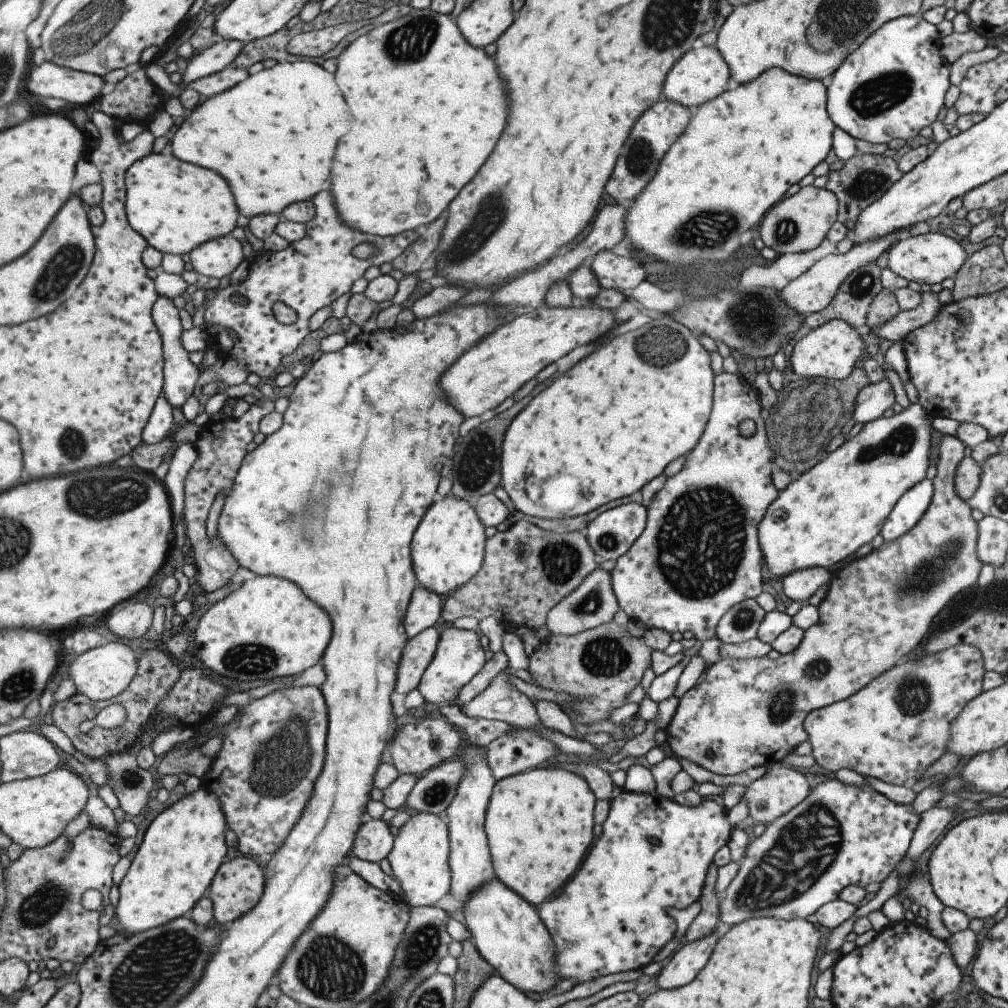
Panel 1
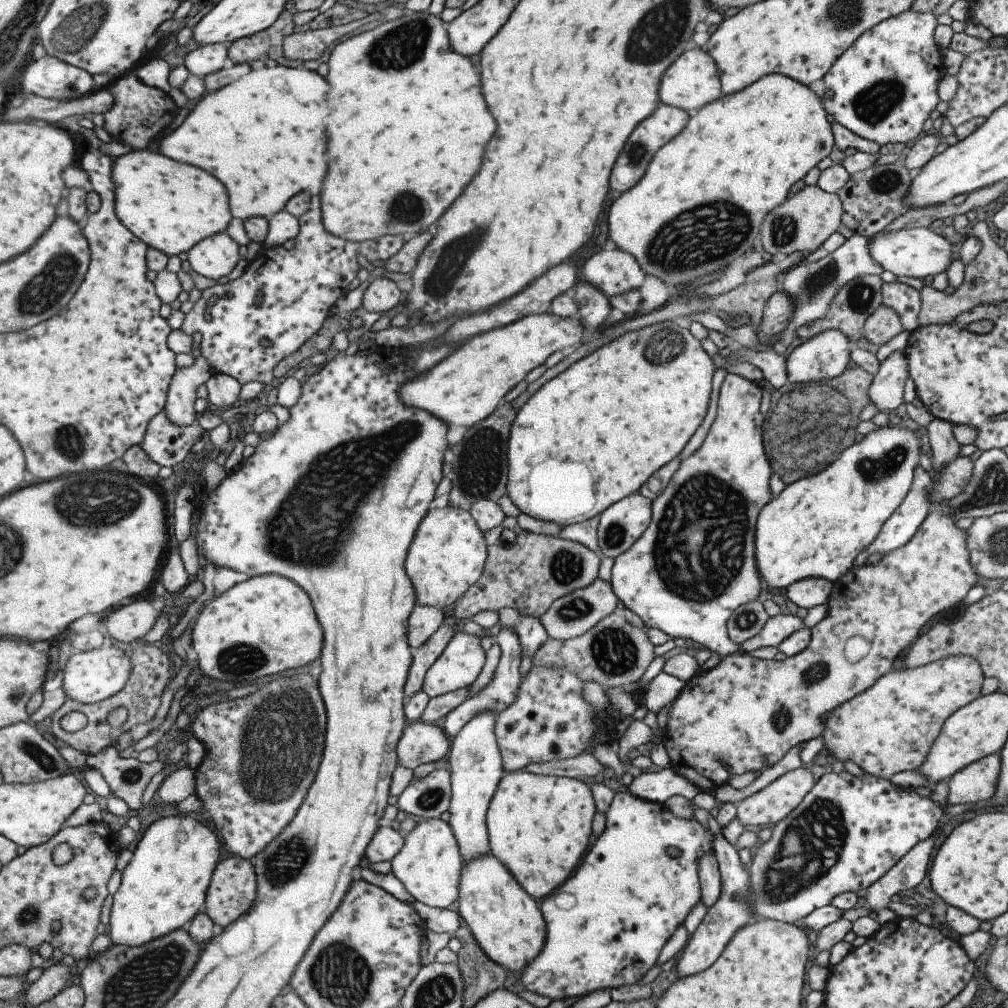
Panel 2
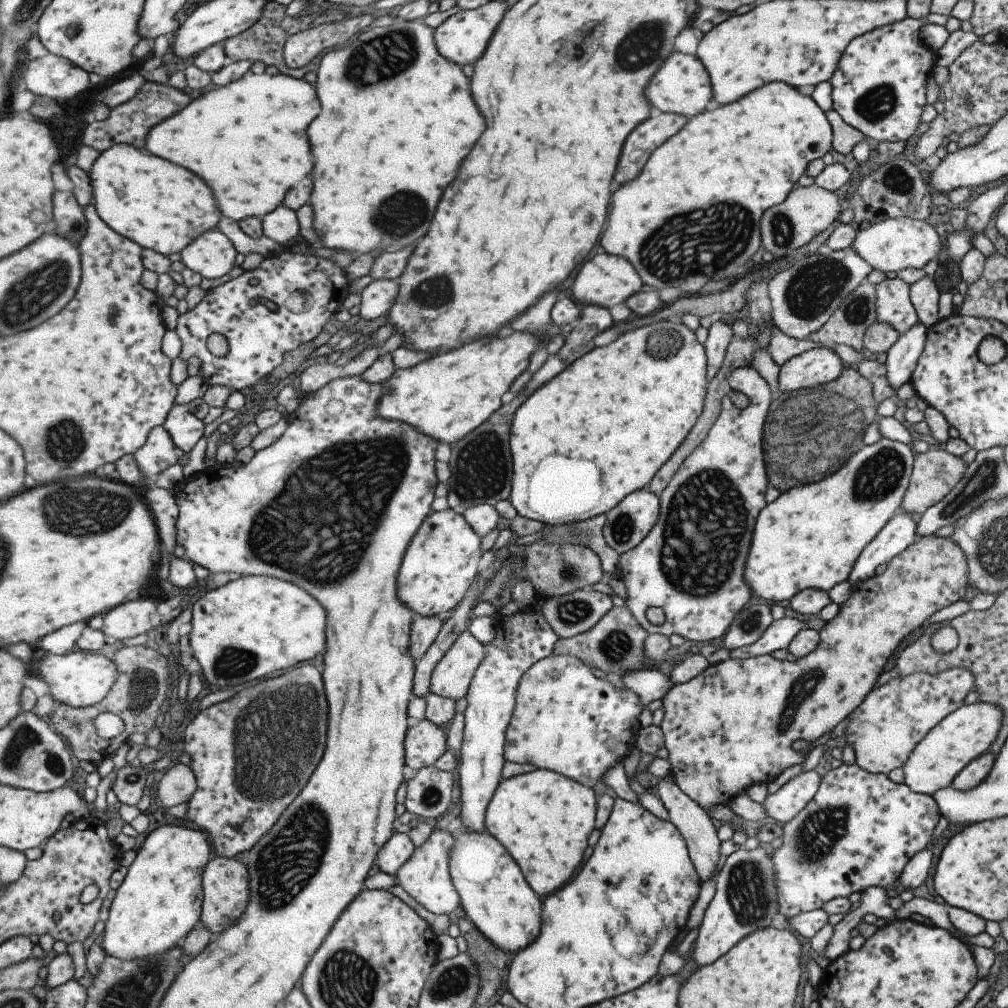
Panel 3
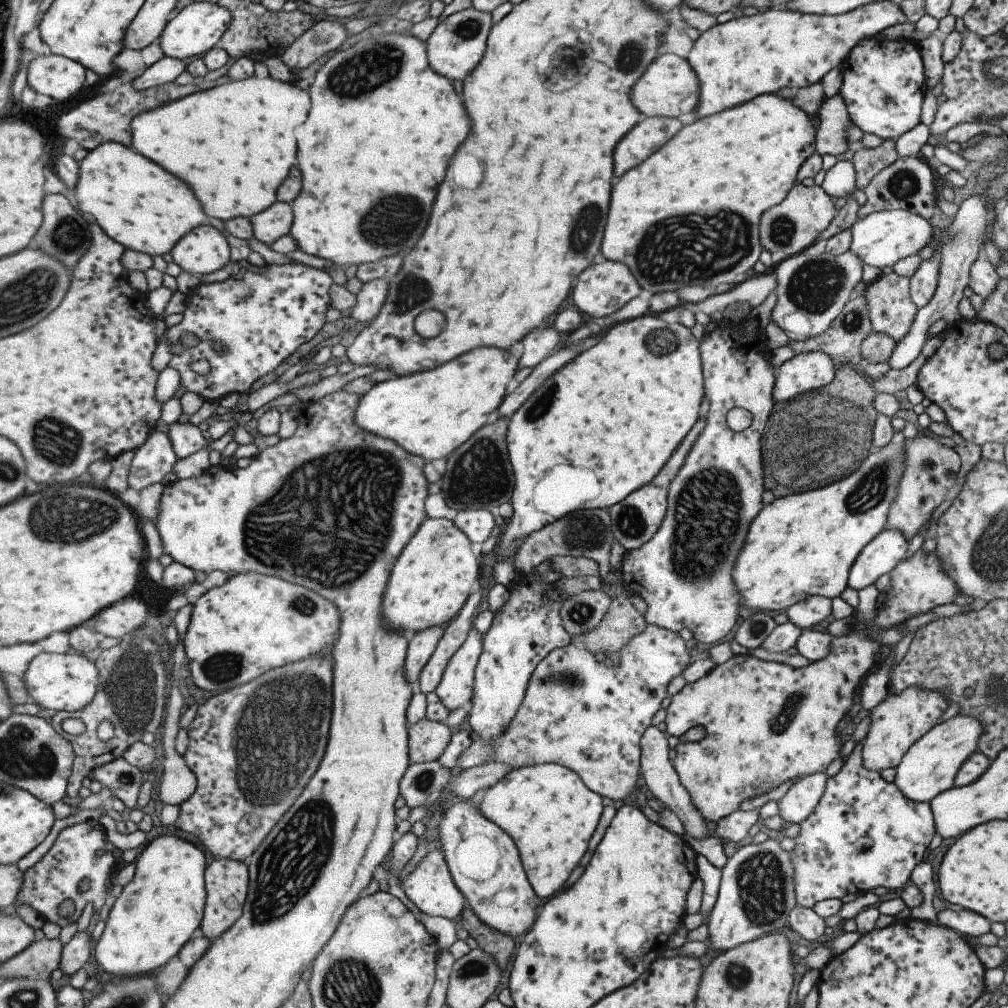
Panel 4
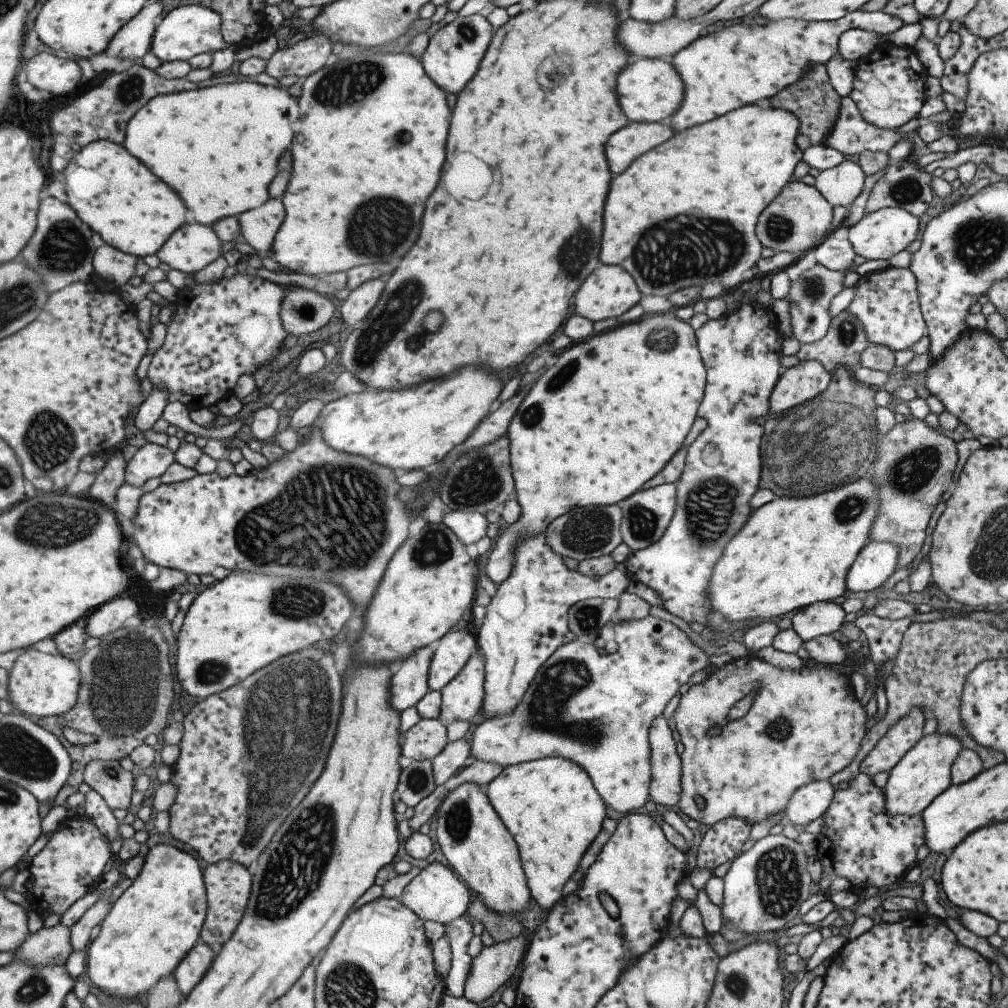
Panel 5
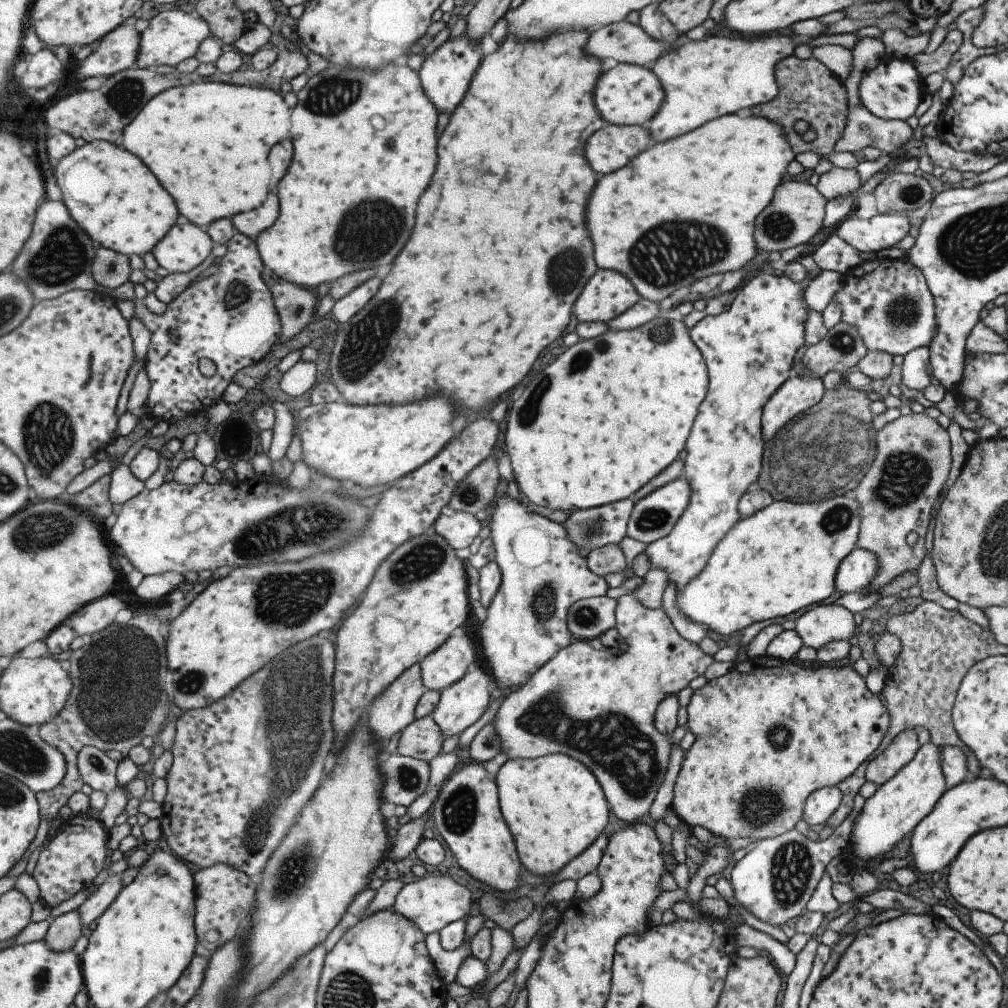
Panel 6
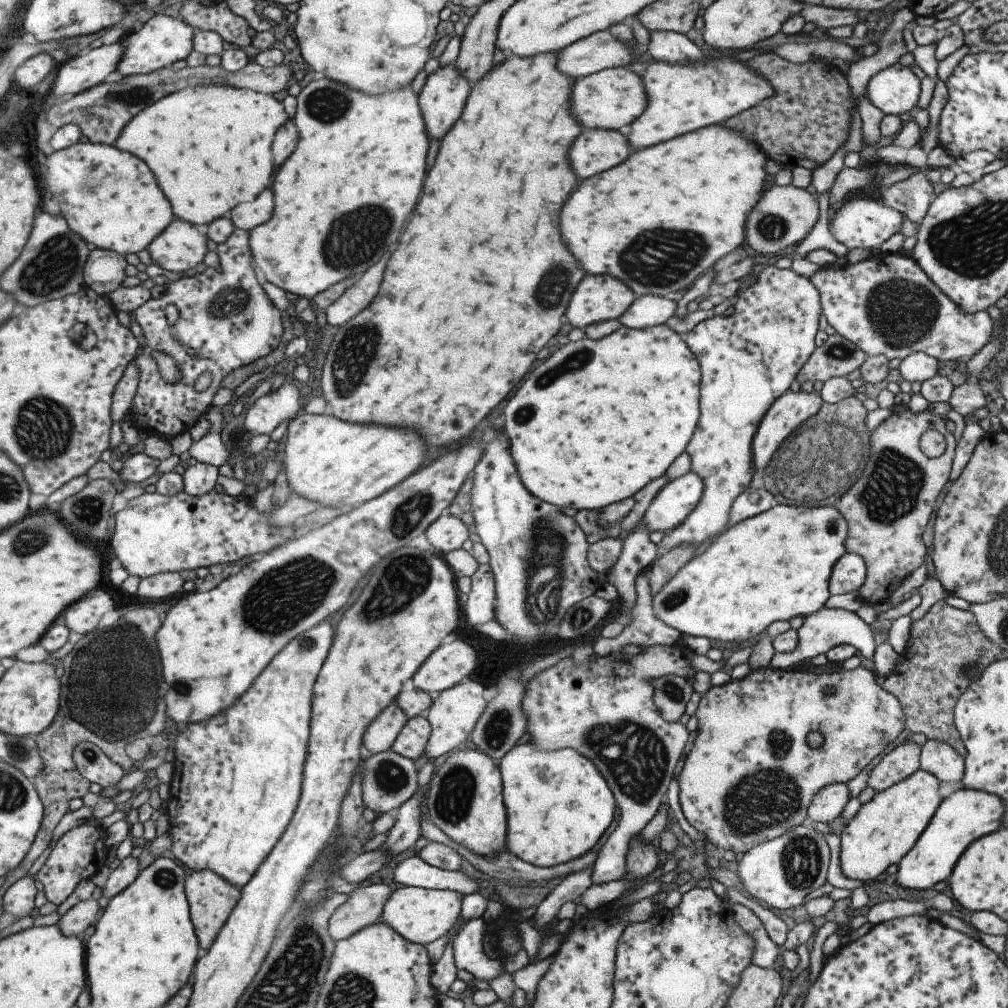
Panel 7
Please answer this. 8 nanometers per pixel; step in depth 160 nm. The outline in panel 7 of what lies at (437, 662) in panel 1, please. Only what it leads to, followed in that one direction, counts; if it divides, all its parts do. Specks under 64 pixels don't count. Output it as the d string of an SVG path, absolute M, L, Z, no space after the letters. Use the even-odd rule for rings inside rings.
M467 679L461 684L454 684L451 688L441 691L437 699L430 704L426 712L430 724L430 735L424 748L424 754L429 757L429 760L433 760L453 748L461 748L468 744L471 731L486 705L481 695L483 688L480 683Z

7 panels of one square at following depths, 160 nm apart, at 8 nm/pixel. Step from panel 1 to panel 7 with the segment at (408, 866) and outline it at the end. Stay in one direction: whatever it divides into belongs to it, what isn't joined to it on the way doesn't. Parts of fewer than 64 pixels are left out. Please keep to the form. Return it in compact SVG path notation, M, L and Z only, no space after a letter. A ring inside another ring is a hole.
M403 886L394 890L385 901L380 920L388 924L403 939L410 943L425 946L441 936L445 936L455 920L460 916L458 892L449 889L426 889L423 887Z

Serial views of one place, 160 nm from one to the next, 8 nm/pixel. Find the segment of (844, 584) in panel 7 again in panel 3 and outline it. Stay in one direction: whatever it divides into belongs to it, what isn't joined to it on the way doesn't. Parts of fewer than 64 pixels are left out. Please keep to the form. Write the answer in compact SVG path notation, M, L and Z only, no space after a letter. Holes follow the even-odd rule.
M898 511L881 528L880 532L863 550L861 555L855 560L848 582L859 584L871 579L875 575L875 568L881 564L887 564L908 548L914 541L916 520L915 516Z

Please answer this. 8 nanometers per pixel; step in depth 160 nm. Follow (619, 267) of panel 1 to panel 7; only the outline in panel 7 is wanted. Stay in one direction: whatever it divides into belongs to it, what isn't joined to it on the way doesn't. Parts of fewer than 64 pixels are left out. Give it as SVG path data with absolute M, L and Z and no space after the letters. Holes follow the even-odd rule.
M587 275L579 281L569 299L564 315L570 327L584 329L593 323L600 323L609 319L618 319L627 307L635 300L634 292L627 288L618 278L605 275Z

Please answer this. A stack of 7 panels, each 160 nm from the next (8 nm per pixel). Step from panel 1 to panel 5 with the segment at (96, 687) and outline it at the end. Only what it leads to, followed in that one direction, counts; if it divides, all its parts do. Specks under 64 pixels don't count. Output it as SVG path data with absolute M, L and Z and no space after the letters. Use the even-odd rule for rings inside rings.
M26 652L15 662L9 678L9 701L12 706L40 719L62 716L77 707L83 683L80 666L64 655Z

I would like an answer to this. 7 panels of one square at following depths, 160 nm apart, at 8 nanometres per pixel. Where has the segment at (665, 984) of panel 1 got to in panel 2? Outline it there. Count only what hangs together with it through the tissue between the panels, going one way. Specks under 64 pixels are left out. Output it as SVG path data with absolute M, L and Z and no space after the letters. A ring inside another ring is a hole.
M691 802L692 817L698 821L705 829L711 832L711 852L715 855L718 871L720 874L720 893L714 904L706 910L706 913L695 931L687 936L687 942L676 956L675 970L678 978L697 974L705 970L720 955L725 944L729 942L733 933L746 924L753 924L758 918L750 911L748 898L750 897L748 883L747 866L739 863L736 848L729 844L721 834L721 827L710 813L702 808L698 808Z

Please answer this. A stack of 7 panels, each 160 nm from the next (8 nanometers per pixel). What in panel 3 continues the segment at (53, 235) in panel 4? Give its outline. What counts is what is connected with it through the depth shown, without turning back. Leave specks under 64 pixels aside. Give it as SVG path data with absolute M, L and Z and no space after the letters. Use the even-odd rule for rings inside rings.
M57 191L53 196L53 222L56 224L53 232L71 240L73 244L80 245L88 234L88 221L84 210L79 206L73 191Z

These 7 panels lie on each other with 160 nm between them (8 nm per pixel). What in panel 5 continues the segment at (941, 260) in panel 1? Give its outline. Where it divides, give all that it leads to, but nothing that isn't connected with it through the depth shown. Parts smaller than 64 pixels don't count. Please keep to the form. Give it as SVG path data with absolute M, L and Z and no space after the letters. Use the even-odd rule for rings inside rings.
M885 207L873 213L867 213L854 226L847 227L841 235L851 244L853 252L861 260L889 260L913 242L918 230L917 217L896 207Z

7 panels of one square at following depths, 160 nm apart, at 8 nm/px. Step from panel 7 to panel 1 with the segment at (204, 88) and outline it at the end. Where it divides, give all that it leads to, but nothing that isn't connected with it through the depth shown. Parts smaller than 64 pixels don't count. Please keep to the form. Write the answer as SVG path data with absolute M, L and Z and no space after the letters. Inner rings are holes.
M297 60L291 63L276 63L271 68L262 69L254 75L249 75L247 80L240 82L231 90L211 97L200 104L184 120L179 130L174 134L169 150L181 160L221 173L221 176L224 176L229 184L232 185L232 191L236 196L241 215L247 216L249 219L257 215L277 215L290 204L296 203L297 201L311 201L317 192L329 190L329 168L331 168L331 160L333 160L333 154L335 154L335 146L337 146L339 136L345 134L347 128L349 128L349 120L351 120L351 116L349 116L347 104L343 102L341 92L339 92L339 88L333 82L333 74L327 74L321 65L314 64L313 62Z

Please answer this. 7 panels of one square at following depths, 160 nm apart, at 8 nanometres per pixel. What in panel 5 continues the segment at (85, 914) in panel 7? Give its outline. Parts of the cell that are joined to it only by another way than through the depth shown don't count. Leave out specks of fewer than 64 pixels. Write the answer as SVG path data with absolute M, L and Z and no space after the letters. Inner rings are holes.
M57 924L30 934L28 940L16 951L16 960L25 960L36 966L65 964L73 952L72 928Z

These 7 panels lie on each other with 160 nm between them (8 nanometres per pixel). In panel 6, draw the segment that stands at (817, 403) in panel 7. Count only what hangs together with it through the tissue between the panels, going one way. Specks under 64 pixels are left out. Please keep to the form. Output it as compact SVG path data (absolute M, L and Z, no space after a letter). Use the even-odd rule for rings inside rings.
M793 376L781 384L763 406L760 430L763 442L785 424L812 408L824 394L822 380L813 376Z

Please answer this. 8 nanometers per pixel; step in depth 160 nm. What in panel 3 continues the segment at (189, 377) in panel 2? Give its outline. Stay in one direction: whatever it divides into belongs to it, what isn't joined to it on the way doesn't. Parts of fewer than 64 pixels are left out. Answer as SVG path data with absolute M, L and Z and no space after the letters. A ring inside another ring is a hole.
M177 404L177 406L173 406L164 428L172 434L177 447L181 448L185 454L188 454L197 446L197 442L203 438L205 426L203 420L199 420L197 416L193 416L189 412L187 404L183 404L183 406Z

